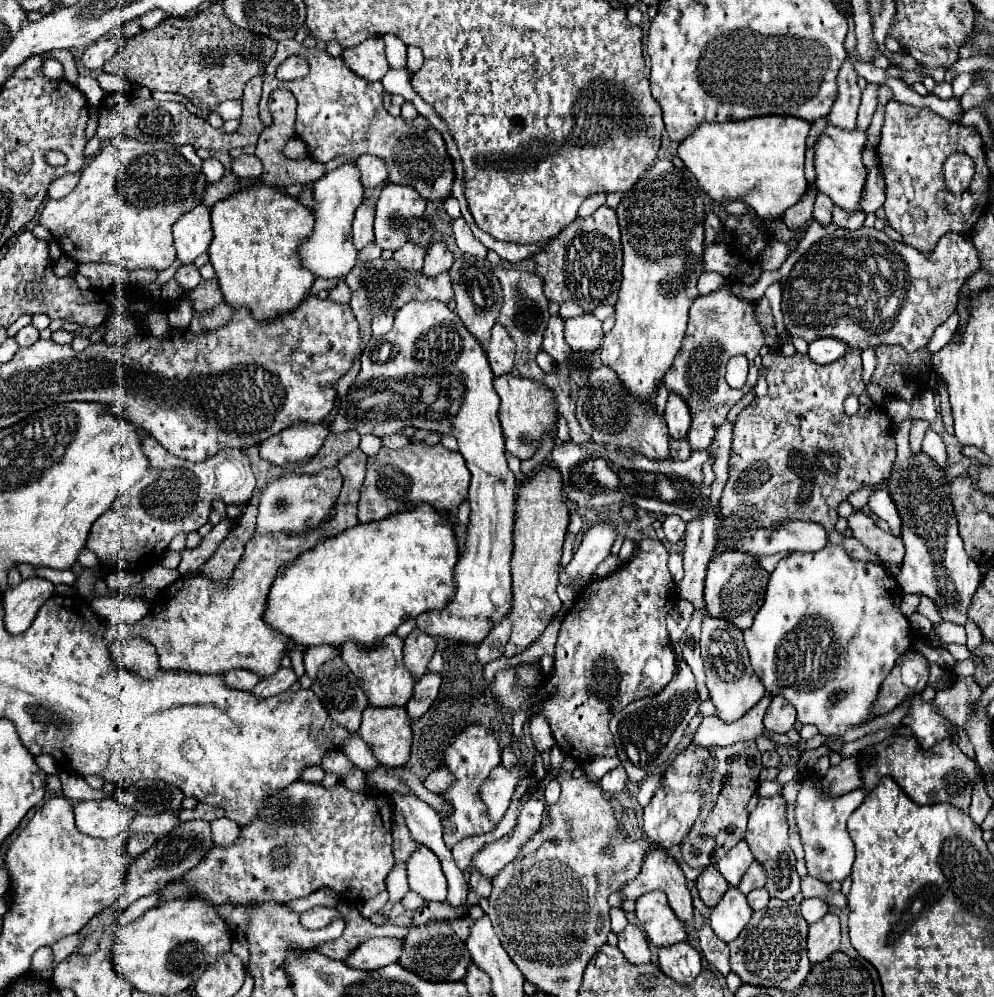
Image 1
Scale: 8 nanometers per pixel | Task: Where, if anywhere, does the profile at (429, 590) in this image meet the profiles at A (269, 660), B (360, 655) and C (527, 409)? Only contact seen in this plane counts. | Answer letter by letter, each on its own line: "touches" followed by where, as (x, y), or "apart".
A: touches (284, 567)
B: touches (366, 647)
C: apart

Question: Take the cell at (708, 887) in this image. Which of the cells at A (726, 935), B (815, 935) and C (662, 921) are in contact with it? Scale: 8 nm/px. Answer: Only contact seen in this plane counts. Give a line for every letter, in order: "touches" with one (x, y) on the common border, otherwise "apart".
A: touches (721, 897)
B: apart
C: apart

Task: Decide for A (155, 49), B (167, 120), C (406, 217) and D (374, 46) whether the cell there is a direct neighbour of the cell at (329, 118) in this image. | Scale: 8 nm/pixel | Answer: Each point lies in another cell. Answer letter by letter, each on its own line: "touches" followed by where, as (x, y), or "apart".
A: touches (271, 57)
B: touches (259, 101)
C: touches (408, 187)
D: touches (355, 73)

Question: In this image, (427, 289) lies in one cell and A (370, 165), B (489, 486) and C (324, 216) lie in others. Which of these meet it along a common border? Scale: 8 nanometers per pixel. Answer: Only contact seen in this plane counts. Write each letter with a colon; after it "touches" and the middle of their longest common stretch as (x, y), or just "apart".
A: apart
B: touches (420, 300)
C: touches (349, 272)

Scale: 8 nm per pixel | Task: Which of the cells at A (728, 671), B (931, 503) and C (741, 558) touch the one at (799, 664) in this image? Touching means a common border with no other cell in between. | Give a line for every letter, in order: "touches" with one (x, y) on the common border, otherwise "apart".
A: touches (751, 664)
B: touches (898, 585)
C: touches (761, 605)

